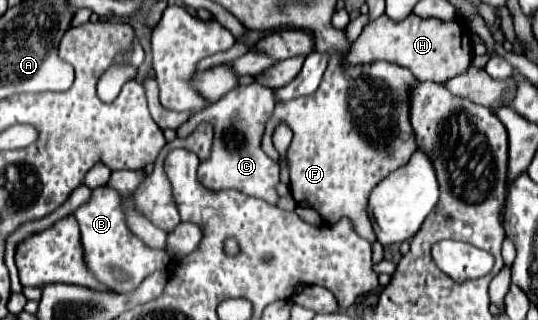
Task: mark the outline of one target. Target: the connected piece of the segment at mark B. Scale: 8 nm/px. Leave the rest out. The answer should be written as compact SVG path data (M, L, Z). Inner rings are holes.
M99 187L93 191L93 197L87 205L77 209L77 221L81 227L81 241L85 249L85 261L95 277L109 285L117 293L133 291L147 275L155 271L163 271L169 265L169 255L159 249L149 249L137 237L133 237L125 225L125 215L121 209L121 197L117 191L109 187ZM113 271L121 271L127 275L125 281L117 281Z

